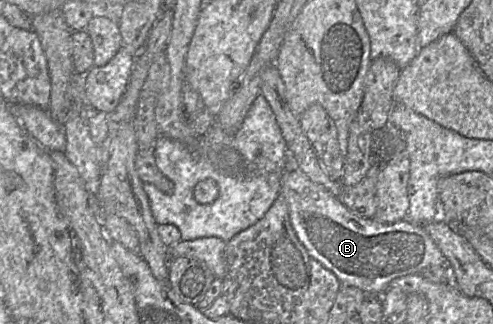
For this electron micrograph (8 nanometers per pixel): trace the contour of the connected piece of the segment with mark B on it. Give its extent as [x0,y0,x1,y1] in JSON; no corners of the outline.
[280,170,448,295]

